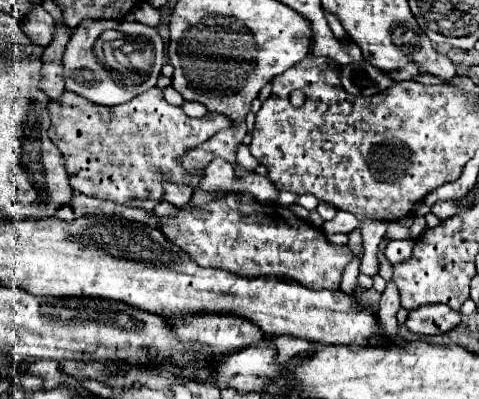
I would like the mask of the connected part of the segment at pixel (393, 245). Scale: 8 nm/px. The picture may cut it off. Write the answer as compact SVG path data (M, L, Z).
M414 238L410 240L392 240L386 248L384 248L384 256L388 258L388 262L394 266L398 262L404 262L410 258L414 248Z

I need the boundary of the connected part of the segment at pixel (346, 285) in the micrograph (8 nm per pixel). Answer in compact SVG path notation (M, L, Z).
M354 258L348 268L344 270L344 276L342 276L342 290L348 292L348 296L354 296L356 290L358 290L358 274L360 274L360 260Z

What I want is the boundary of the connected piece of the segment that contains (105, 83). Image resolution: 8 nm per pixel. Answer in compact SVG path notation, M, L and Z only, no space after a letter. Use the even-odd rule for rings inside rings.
M84 20L80 28L76 28L70 36L70 42L66 46L62 66L64 66L64 80L66 80L66 90L76 92L78 96L84 96L86 100L92 100L96 104L104 106L116 106L124 104L138 94L150 90L156 86L156 80L160 76L160 70L166 62L166 48L162 38L158 36L156 28L144 26L140 22L118 22L118 20ZM104 30L118 30L124 34L124 38L132 38L132 66L124 70L116 70L106 66L98 56L96 56L96 44L98 38Z

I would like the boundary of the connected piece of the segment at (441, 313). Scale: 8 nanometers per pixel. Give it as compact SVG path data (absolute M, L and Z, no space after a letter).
M434 304L432 308L416 308L416 312L410 312L406 320L406 328L414 334L434 336L454 330L460 322L462 322L460 312L452 312L452 308L444 308L444 304Z

